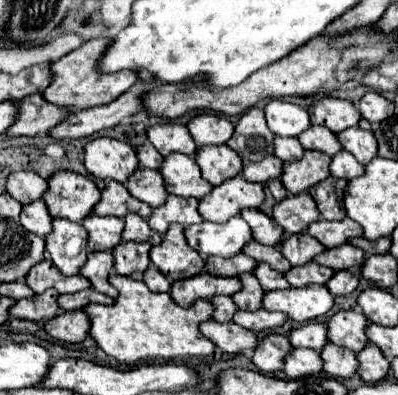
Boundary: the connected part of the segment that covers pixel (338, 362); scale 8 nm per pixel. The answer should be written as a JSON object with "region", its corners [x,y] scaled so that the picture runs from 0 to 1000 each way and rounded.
{"region":[[[822,866],[812,876],[807,911],[812,911],[812,937],[837,957],[872,957],[872,952],[892,947],[892,937],[897,937],[892,896],[872,881],[852,881],[832,866]]]}

